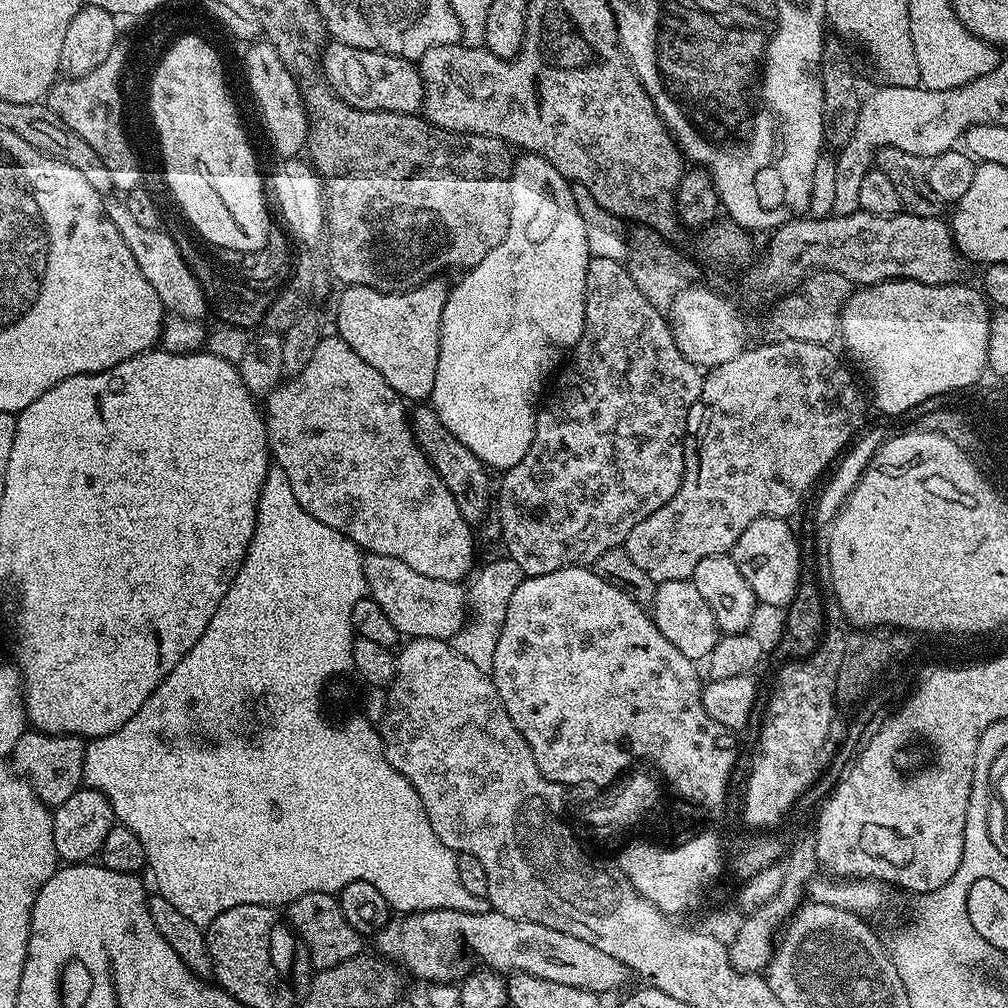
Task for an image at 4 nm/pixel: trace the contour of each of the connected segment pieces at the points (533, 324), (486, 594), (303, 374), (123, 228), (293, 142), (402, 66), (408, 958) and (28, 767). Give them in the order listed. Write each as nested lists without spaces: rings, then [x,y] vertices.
[[[524,154],[512,165],[512,181],[510,182],[510,230],[502,242],[478,266],[467,269],[464,276],[448,293],[448,301],[442,310],[442,326],[440,327],[440,349],[438,350],[438,374],[434,374],[434,390],[430,397],[430,407],[438,414],[442,426],[462,442],[489,469],[507,470],[518,466],[522,458],[526,458],[526,450],[530,450],[530,442],[536,429],[538,405],[545,391],[544,383],[565,363],[566,357],[576,347],[576,343],[584,333],[584,311],[586,310],[586,270],[589,255],[586,246],[586,226],[582,226],[582,214],[578,214],[578,206],[574,202],[572,184],[565,180],[563,174],[554,170],[550,162],[541,156]]]
[[[507,556],[488,563],[475,578],[466,594],[469,618],[458,634],[453,636],[450,643],[453,650],[473,662],[478,670],[491,673],[494,662],[494,651],[498,644],[498,634],[504,625],[506,609],[510,604],[510,597],[524,580],[524,571],[516,562]]]
[[[338,334],[331,335],[325,335],[318,341],[306,370],[302,370],[287,382],[282,382],[266,397],[266,404],[268,404],[268,412],[266,408],[268,446],[275,467],[281,468],[286,474],[286,478],[290,478],[290,490],[294,490],[294,498],[298,498],[298,506],[302,506],[302,510],[306,510],[306,500],[310,500],[310,482],[338,484],[340,486],[338,494],[342,498],[368,500],[368,504],[372,502],[372,510],[384,516],[384,522],[388,524],[388,532],[398,532],[398,536],[392,538],[394,544],[398,544],[398,548],[394,550],[392,555],[394,558],[406,562],[406,566],[410,566],[410,570],[418,570],[418,574],[426,574],[426,578],[438,578],[439,580],[451,580],[453,582],[463,581],[463,576],[471,570],[472,559],[476,556],[476,540],[472,537],[473,525],[464,519],[461,501],[456,500],[454,494],[450,494],[446,482],[442,482],[442,478],[429,462],[428,455],[418,446],[418,442],[412,433],[410,412],[406,407],[404,397],[392,389],[390,382],[386,382],[386,378],[382,378],[382,374],[378,374],[378,370],[374,370],[374,366],[370,366],[370,362],[366,362],[366,358],[358,358],[358,354],[354,354],[354,350],[350,350],[350,346],[341,336]]]
[[[109,199],[105,203],[104,209],[110,222],[114,222],[114,226],[118,226],[118,234],[122,234],[122,242],[126,242],[130,254],[134,254],[134,262],[138,262],[138,270],[142,270],[146,282],[150,282],[150,286],[154,286],[165,309],[174,316],[203,321],[204,315],[207,317],[210,312],[208,300],[202,294],[202,286],[198,286],[198,278],[194,278],[194,274],[190,274],[190,266],[186,262],[186,258],[182,258],[182,250],[178,250],[177,237],[171,236],[170,233],[164,232],[165,230],[160,228],[141,226],[131,216],[128,205],[123,199]]]
[[[260,38],[249,43],[244,52],[244,76],[248,79],[248,88],[256,99],[256,108],[260,111],[260,120],[264,123],[264,132],[272,143],[272,148],[280,158],[296,158],[305,151],[308,143],[310,125],[308,111],[304,105],[302,94],[298,90],[296,80],[286,70],[282,58],[278,58],[278,50]]]
[[[332,42],[322,53],[322,67],[338,98],[358,110],[401,112],[410,116],[424,107],[424,83],[419,67],[401,56]]]
[[[426,910],[400,914],[389,919],[387,926],[376,933],[374,943],[378,950],[376,952],[383,959],[399,966],[408,976],[417,976],[423,982],[434,984],[451,984],[463,980],[473,967],[472,956],[477,956],[484,963],[481,965],[493,972],[525,972],[531,976],[546,978],[550,982],[562,982],[562,986],[578,986],[597,994],[612,992],[630,979],[626,965],[618,962],[618,958],[610,958],[610,954],[598,950],[598,946],[590,946],[590,942],[582,942],[582,938],[574,938],[550,926],[542,926],[529,920],[515,920],[495,910],[482,914],[470,914],[462,910]]]
[[[25,730],[18,738],[18,746],[14,746],[10,764],[40,795],[41,802],[55,810],[84,784],[85,747],[79,736],[51,736],[48,732]]]

